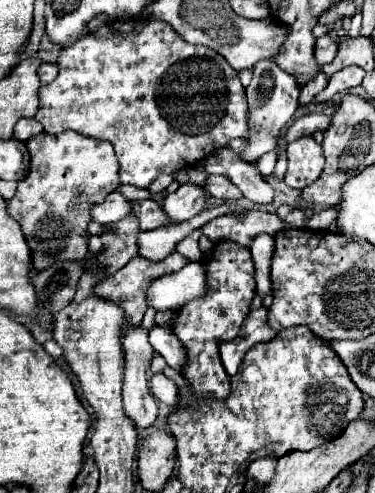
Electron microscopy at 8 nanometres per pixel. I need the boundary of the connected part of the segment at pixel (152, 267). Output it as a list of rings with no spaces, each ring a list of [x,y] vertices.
[[[172,252],[170,256],[166,256],[160,262],[152,262],[152,260],[146,260],[142,256],[136,256],[124,268],[120,268],[114,276],[108,276],[106,280],[100,280],[94,288],[94,292],[96,292],[96,296],[100,296],[104,300],[112,300],[114,304],[120,304],[124,308],[124,324],[122,324],[122,334],[124,334],[126,326],[138,326],[140,324],[140,320],[142,320],[142,316],[148,308],[146,306],[146,288],[150,286],[150,282],[168,274],[168,272],[178,272],[186,264],[188,264],[188,260],[180,252]]]

